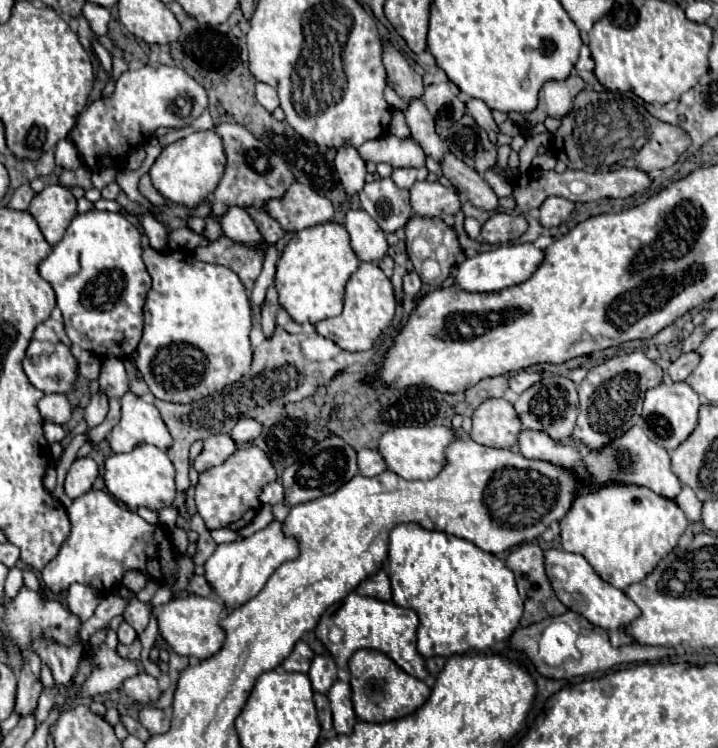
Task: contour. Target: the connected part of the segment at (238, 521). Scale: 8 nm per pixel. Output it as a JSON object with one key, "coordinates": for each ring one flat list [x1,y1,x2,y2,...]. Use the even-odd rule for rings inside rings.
{"coordinates":[[248,446,236,450,222,466,216,466,204,474,200,474,196,486,196,506,198,514,204,518,208,530,214,528,232,528,240,530,256,516,260,508,258,494,264,484,276,480,276,470,268,456,258,446]]}

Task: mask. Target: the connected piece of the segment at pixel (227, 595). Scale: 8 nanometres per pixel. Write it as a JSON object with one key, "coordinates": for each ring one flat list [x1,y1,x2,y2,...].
{"coordinates":[[274,520,270,526,266,526,264,530,256,532,250,538,230,542,230,544,218,544,214,554,204,564,204,570,206,570,204,576,210,582,214,594,218,594,222,598,226,610,232,610,232,608,238,608,238,606,246,604,248,600,252,600,264,588,264,584,272,576,272,572,282,562,294,560,296,556,298,556,296,540,284,536,282,524]]}

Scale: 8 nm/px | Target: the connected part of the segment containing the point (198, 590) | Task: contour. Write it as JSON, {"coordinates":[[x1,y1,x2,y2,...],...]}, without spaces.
{"coordinates":[[194,574,194,576,190,578,190,592,192,592,192,594,198,594,198,596,208,596,212,590,210,590,208,582,204,580,204,576]]}

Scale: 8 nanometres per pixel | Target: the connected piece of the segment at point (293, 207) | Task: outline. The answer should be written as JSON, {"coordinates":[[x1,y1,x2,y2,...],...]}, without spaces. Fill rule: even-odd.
{"coordinates":[[294,182,284,192,282,198,266,200,264,210,272,216,284,230,304,230,316,224,330,222,334,208,328,198,316,194,310,186]]}

